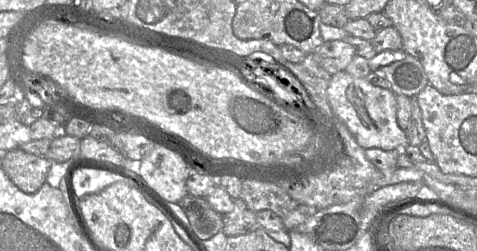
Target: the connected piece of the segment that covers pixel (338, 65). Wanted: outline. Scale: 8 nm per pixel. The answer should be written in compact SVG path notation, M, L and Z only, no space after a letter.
M344 40L324 41L313 53L317 63L332 75L345 70L356 55L355 48Z

